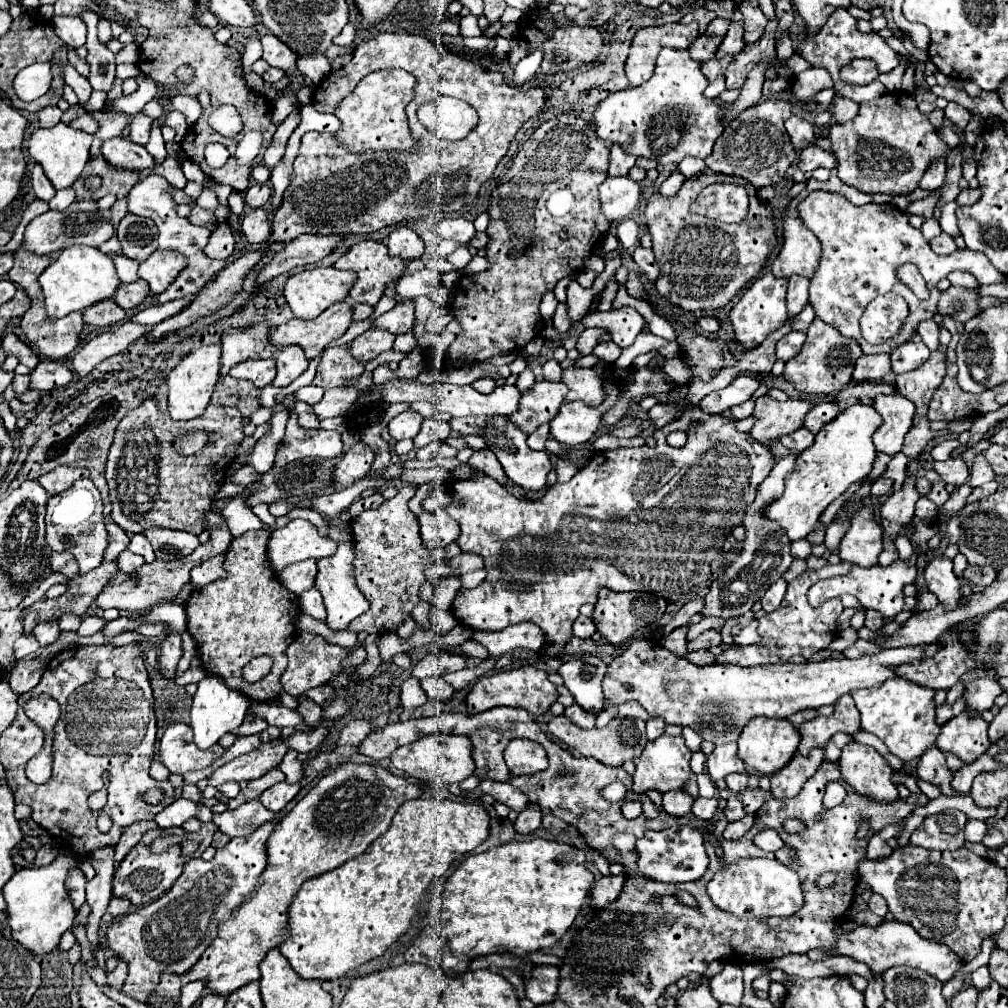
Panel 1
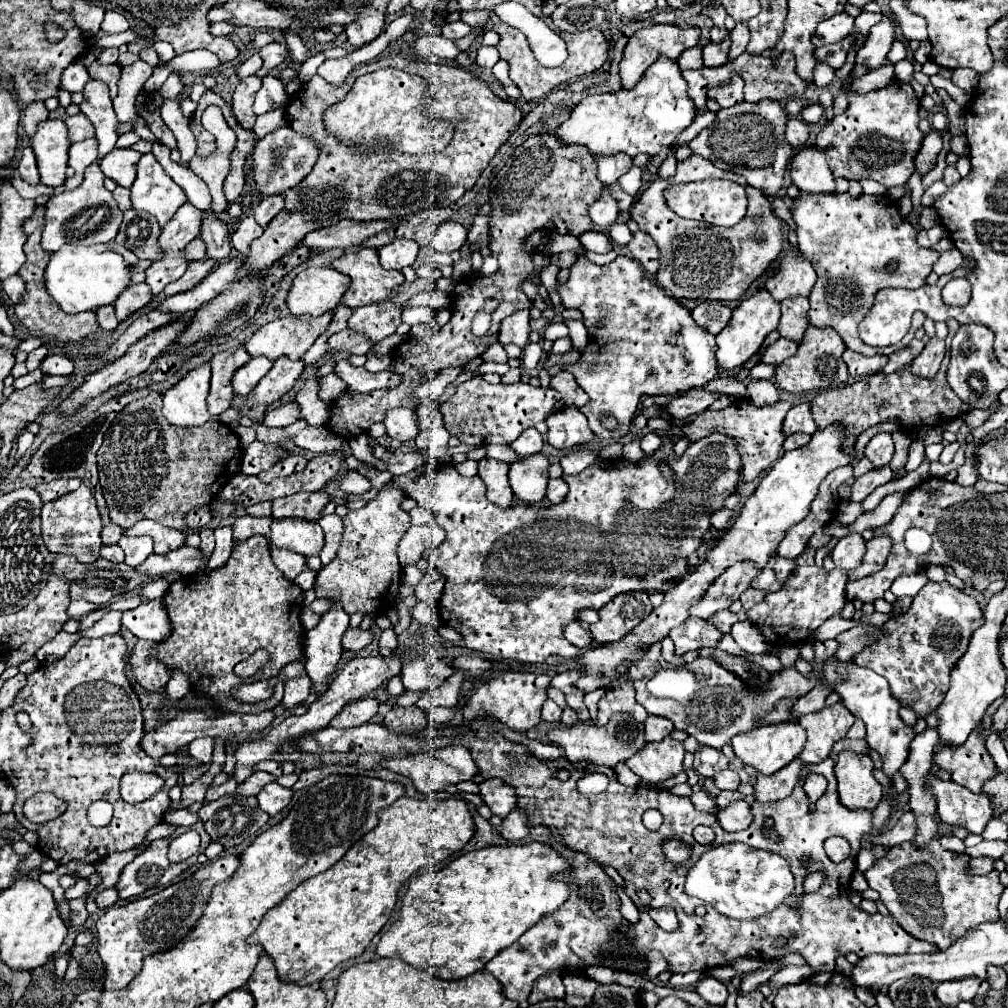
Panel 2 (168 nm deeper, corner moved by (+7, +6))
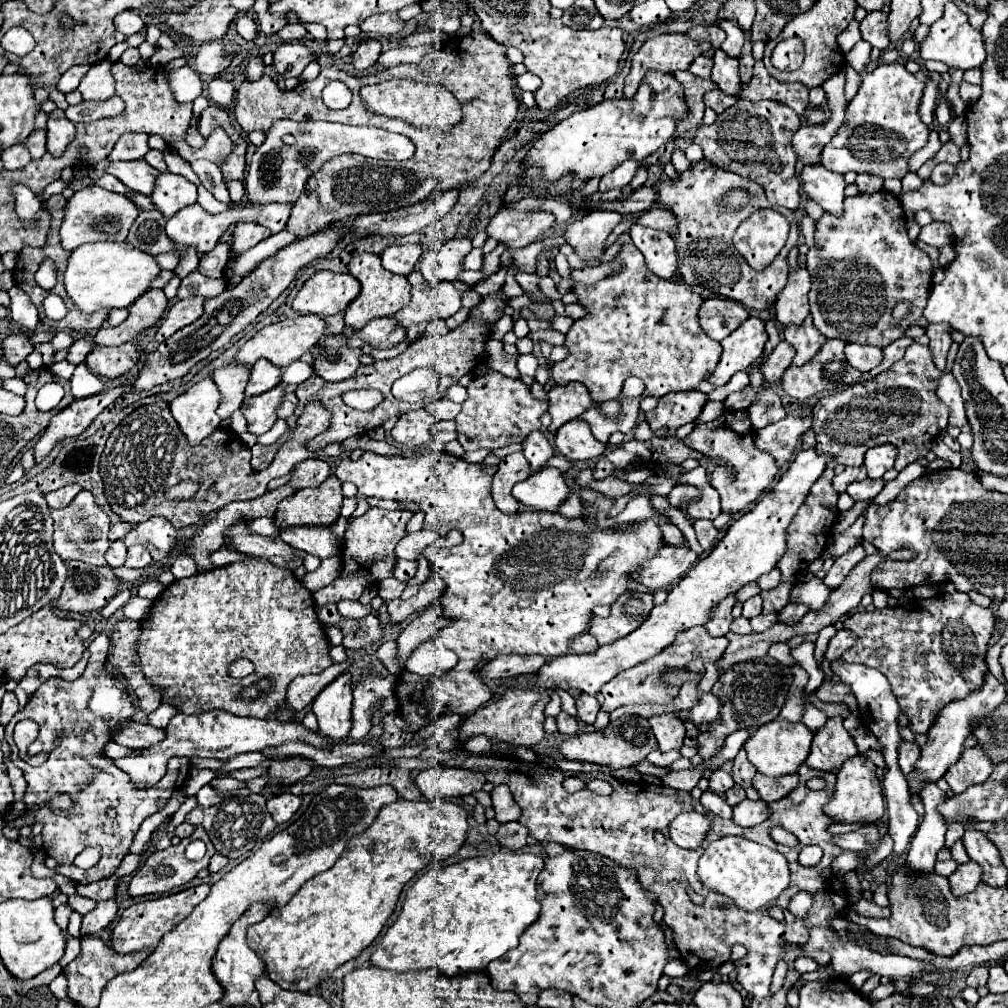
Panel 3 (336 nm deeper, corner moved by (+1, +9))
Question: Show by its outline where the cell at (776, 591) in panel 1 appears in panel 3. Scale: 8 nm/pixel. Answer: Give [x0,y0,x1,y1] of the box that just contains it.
[743,595,761,619]

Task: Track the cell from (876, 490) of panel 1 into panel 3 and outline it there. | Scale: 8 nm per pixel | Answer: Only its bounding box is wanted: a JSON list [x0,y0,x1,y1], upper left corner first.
[847,479,885,501]

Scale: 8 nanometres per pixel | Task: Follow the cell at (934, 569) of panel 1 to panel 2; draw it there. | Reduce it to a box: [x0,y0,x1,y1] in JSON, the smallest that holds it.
[853,582,983,718]

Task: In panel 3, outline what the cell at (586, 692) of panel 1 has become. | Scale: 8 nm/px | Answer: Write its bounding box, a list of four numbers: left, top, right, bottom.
[577,695,601,725]

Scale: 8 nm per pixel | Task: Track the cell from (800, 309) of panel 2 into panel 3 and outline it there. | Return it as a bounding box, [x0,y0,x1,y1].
[783,317,827,365]

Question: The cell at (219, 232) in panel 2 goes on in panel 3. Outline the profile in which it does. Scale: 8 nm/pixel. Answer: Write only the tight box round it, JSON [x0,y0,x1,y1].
[197,243,229,277]

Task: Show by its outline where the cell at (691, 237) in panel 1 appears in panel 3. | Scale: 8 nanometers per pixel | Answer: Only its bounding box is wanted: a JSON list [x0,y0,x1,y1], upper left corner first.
[657,159,801,311]

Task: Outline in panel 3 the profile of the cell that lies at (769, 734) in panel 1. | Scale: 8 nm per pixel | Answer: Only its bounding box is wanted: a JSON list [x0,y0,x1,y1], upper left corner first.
[745,719,813,777]

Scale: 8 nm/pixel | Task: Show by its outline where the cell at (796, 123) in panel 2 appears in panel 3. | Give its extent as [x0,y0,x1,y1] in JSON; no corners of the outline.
[793,117,841,165]

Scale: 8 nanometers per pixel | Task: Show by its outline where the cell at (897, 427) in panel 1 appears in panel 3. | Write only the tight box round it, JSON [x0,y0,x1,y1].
[865,445,897,479]

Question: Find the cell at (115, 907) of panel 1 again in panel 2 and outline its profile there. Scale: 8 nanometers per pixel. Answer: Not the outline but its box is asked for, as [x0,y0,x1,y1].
[95,888,119,910]

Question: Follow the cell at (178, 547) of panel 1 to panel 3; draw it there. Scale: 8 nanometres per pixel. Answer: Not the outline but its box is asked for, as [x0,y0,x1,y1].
[125,517,177,561]

